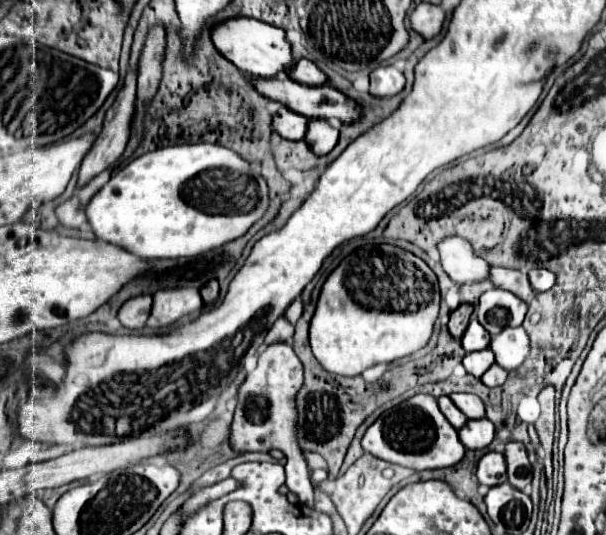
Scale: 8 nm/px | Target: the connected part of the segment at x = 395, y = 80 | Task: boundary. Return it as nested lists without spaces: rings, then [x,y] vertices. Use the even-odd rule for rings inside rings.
[[[380,66],[370,74],[370,94],[384,98],[394,96],[404,88],[404,74],[394,66]]]

